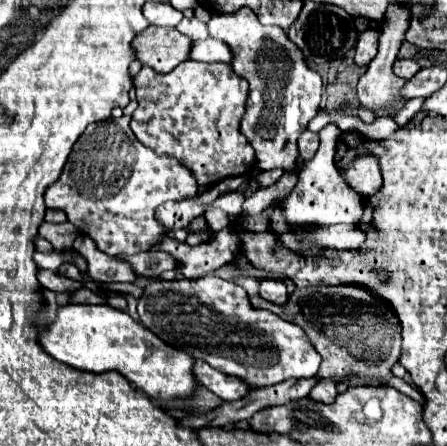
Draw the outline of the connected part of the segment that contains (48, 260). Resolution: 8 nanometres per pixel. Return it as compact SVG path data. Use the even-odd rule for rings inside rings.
M36 251L34 254L34 261L39 269L48 269L52 271L58 271L61 264L63 264L62 257L58 252L53 252L52 255Z

